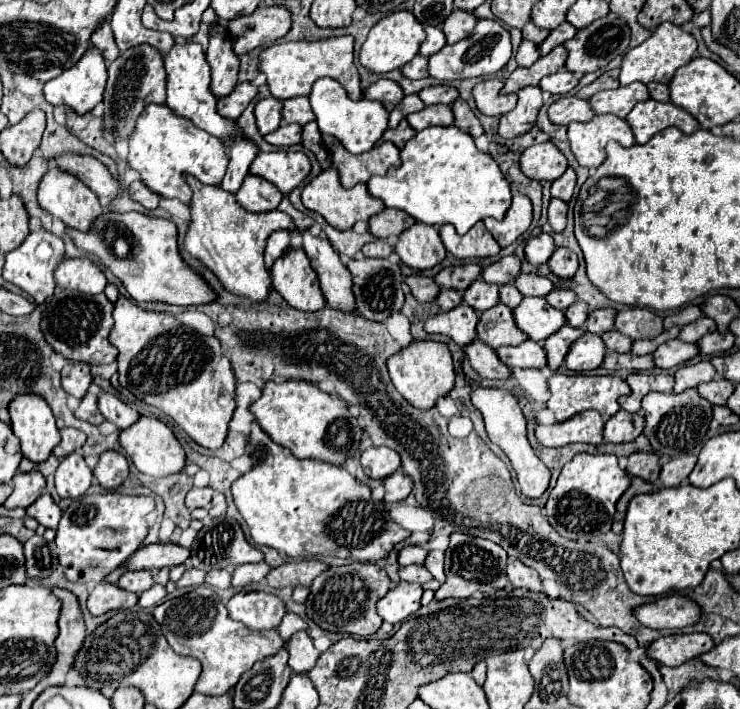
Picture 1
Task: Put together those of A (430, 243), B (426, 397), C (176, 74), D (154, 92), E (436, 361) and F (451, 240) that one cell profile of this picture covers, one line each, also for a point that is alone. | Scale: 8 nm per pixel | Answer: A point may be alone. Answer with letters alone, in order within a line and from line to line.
A
B E
C
D
F

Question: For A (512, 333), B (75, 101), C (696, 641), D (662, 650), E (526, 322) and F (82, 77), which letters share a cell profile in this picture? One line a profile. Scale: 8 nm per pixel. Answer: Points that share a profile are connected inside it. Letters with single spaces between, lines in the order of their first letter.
A
B F
C D
E

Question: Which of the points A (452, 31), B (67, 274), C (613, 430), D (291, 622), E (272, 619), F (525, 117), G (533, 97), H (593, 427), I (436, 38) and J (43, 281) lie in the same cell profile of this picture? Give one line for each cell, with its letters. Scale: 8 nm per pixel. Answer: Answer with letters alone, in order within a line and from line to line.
A
B
C
D
E
F G
H
I
J

